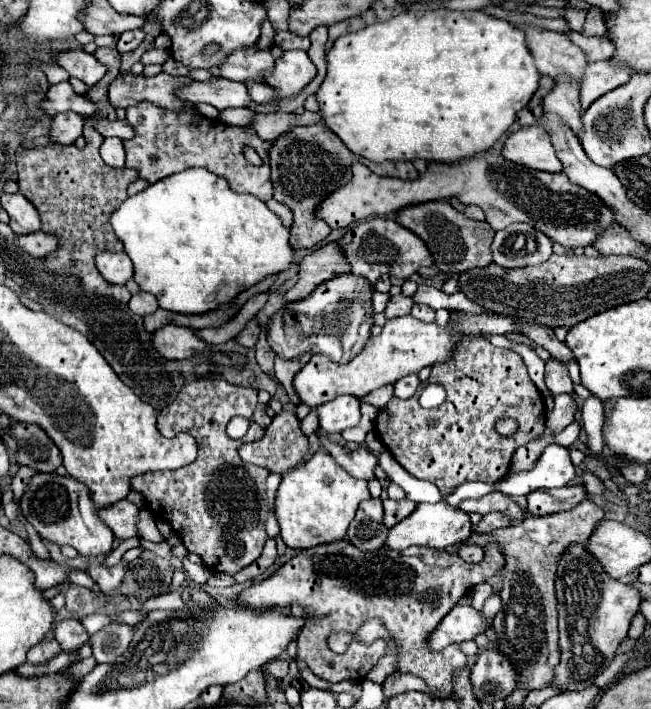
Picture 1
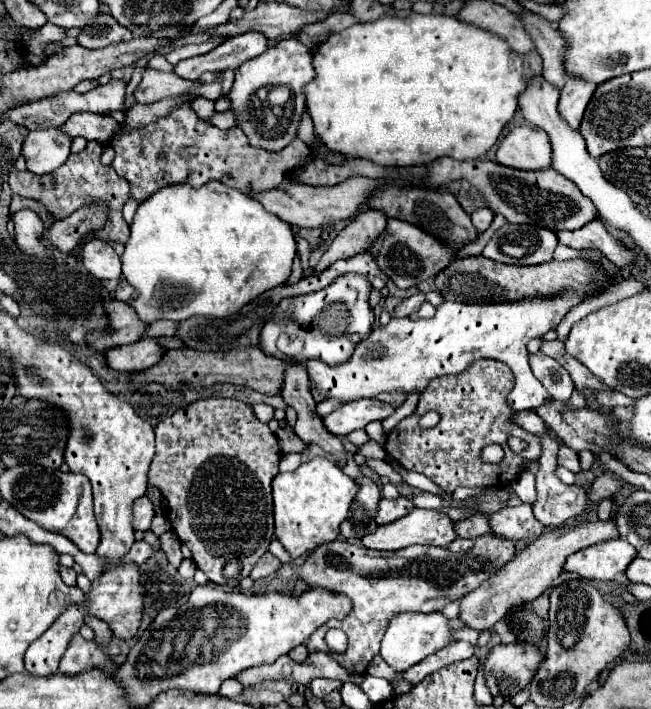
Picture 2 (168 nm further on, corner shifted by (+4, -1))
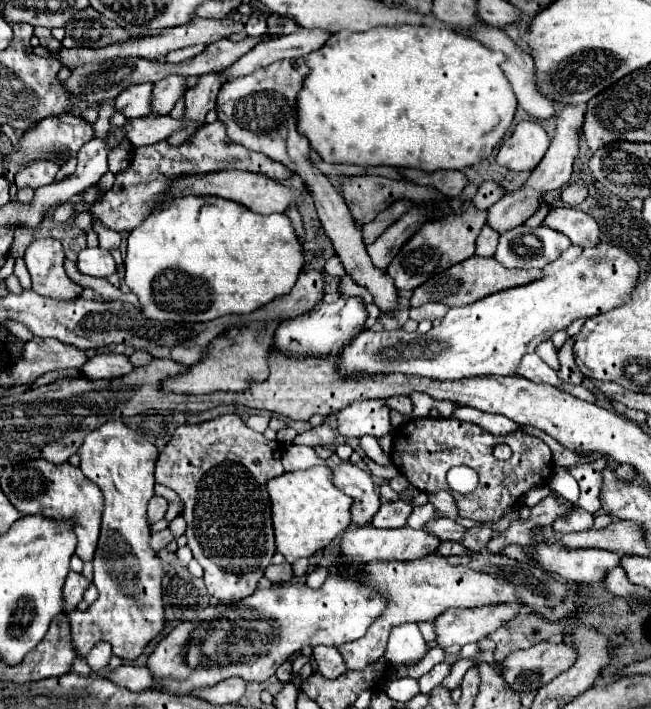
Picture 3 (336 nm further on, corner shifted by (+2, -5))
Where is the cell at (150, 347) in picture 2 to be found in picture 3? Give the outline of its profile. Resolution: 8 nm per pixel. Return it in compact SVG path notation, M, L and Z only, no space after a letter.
M96 355L86 361L86 365L80 367L82 377L90 381L98 379L116 379L126 373L130 373L134 367L130 365L128 357L124 355Z

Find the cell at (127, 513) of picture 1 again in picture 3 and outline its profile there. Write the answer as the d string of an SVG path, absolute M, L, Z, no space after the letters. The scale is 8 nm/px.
M154 495L148 503L148 521L156 523L158 519L162 519L166 515L166 509L168 509L168 501L160 495Z

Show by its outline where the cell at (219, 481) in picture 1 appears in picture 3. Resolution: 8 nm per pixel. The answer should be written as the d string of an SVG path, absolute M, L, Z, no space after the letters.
M222 415L200 425L178 427L158 457L156 481L174 489L182 497L182 515L188 521L188 545L194 553L194 559L204 567L204 583L208 593L222 603L234 603L242 597L250 597L250 593L256 591L264 569L272 563L272 555L276 553L266 481L284 473L280 457L280 443L248 429L238 415Z

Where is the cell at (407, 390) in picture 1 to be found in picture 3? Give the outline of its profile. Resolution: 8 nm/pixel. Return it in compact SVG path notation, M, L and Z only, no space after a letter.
M362 399L346 405L338 413L338 431L342 437L382 437L392 431L390 407L384 399Z

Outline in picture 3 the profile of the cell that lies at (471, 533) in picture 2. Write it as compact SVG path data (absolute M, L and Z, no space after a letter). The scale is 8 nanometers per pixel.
M444 517L444 519L432 519L424 525L424 531L432 533L438 539L448 539L448 541L460 541L464 535L464 527L458 525L456 521Z

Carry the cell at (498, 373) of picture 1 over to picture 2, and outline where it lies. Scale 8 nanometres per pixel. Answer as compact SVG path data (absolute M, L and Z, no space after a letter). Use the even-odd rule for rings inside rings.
M478 359L464 373L434 377L428 383L428 389L420 393L416 413L402 419L388 433L384 449L404 469L426 475L444 491L452 493L460 485L504 489L518 477L520 463L524 459L538 459L542 453L542 439L514 423L514 415L518 411L514 411L506 401L512 389L512 369L496 359ZM430 409L440 413L440 423L432 431L424 431L418 427L418 417ZM508 435L514 435L526 443L522 455L512 453L512 449L508 447ZM490 443L498 443L504 449L504 459L496 465L486 465L480 459L482 447Z

